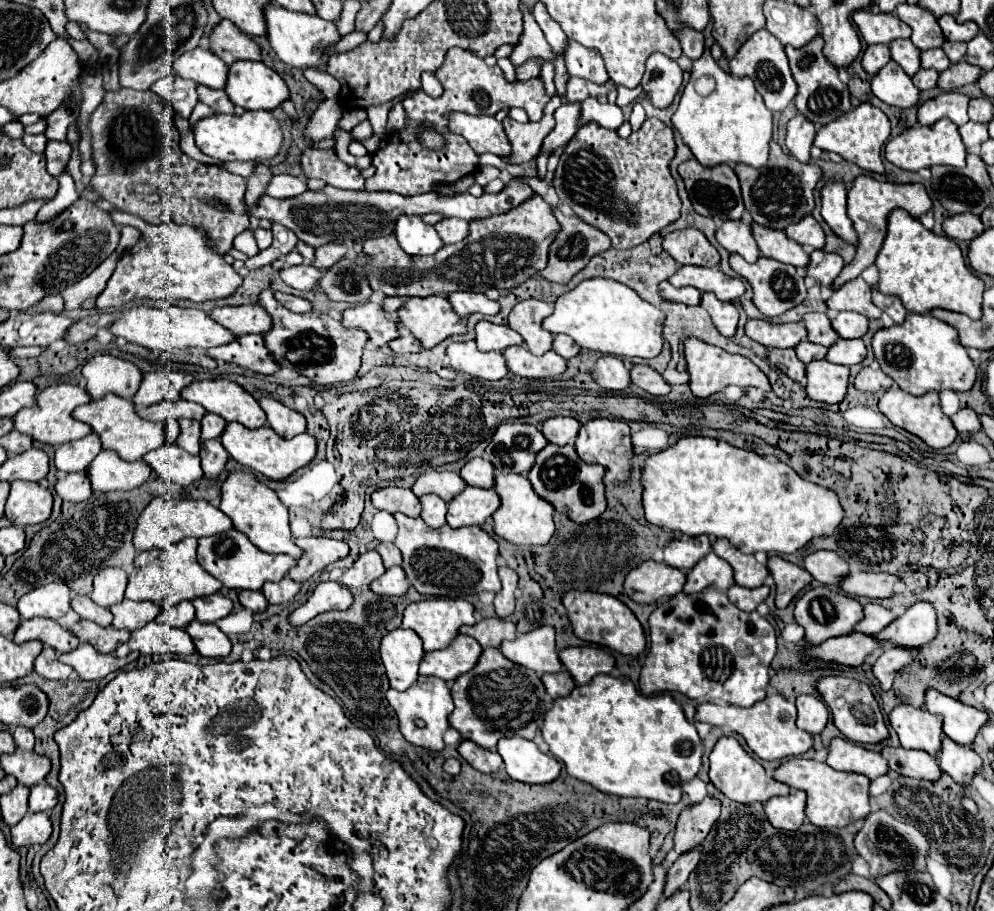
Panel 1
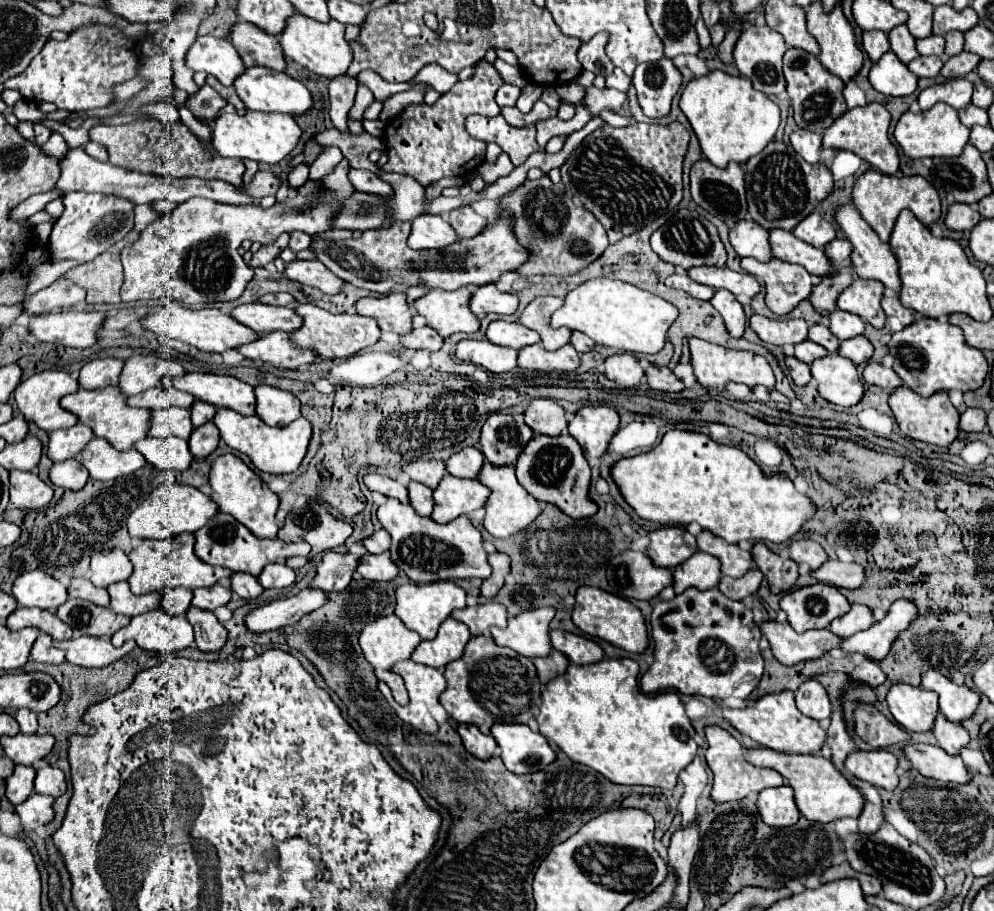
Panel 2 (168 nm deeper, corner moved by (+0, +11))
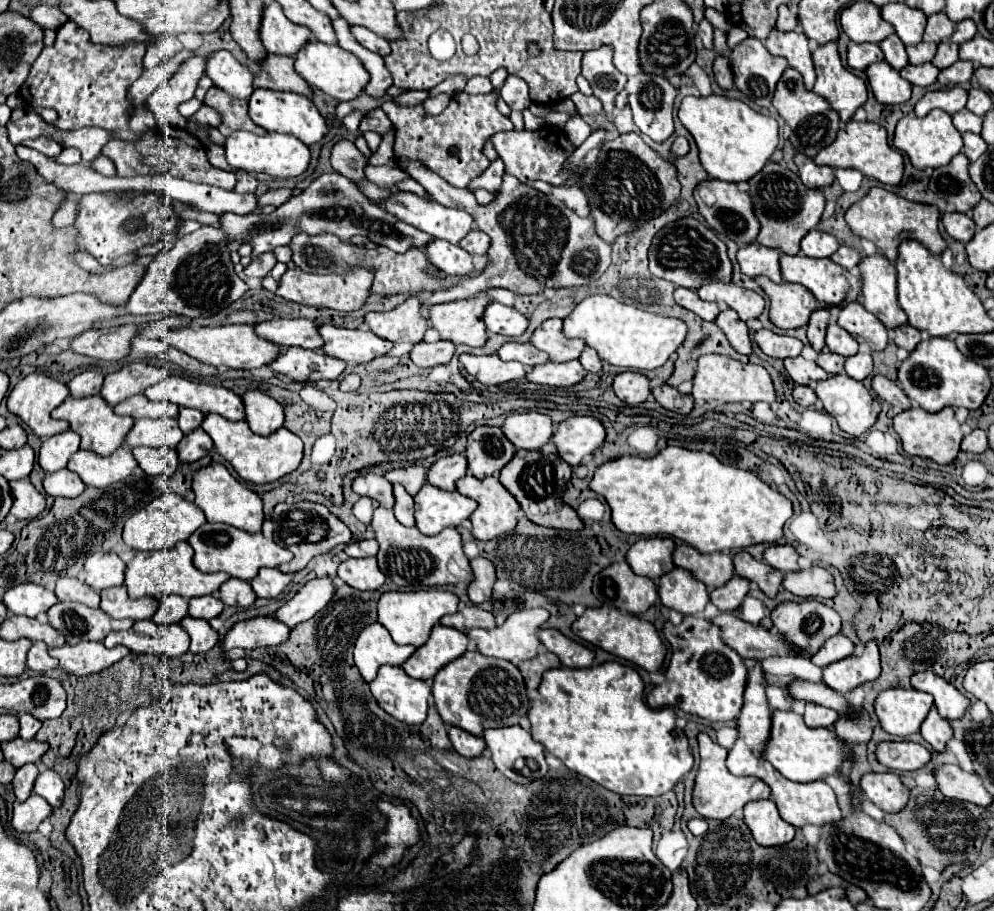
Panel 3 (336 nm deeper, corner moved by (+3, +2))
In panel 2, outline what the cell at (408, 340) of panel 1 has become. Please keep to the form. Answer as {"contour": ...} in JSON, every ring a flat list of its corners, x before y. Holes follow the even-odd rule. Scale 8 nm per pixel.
{"contour":[[423,327,423,329,413,329,411,333,401,337,401,343,409,349,429,349,429,351,439,351,443,347,443,337,437,335,435,329]]}

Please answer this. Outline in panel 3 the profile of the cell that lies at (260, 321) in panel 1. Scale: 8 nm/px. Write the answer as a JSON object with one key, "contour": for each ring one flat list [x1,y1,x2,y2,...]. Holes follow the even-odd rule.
{"contour":[[274,318,270,322,258,322,252,328,256,336,270,340,278,346,300,346,312,350,318,350,322,346,322,338,318,338,318,324,310,320]]}

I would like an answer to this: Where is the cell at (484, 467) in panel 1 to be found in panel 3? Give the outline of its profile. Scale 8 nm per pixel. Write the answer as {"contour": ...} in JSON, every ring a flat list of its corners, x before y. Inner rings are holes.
{"contour":[[452,454,446,458,436,460,430,468,428,468,428,482,432,486,438,486,442,490,454,492,456,490,456,482,460,478,464,478,468,472,468,460,464,454]]}

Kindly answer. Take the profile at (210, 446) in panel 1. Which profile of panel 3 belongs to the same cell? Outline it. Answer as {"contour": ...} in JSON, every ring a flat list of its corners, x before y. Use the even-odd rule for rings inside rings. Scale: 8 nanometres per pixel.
{"contour":[[198,428,198,430,186,434,176,450,178,450,180,462,198,462,214,452,214,444,212,444,210,436,202,428]]}

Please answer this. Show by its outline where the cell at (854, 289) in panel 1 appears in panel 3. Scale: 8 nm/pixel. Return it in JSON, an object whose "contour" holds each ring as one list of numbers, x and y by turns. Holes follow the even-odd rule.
{"contour":[[848,302,840,308,838,326,848,330,854,338,868,342,872,350,886,348,888,328,882,326,882,322,872,312,868,312,860,302]]}

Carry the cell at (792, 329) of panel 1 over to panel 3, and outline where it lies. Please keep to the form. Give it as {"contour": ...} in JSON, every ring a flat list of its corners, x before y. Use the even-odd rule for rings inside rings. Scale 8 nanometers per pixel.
{"contour":[[766,328,754,332,754,342,760,346,760,350,766,356,772,356,772,358,798,356,804,348,804,344,798,338,784,336,784,334,774,334,772,330,766,330]]}

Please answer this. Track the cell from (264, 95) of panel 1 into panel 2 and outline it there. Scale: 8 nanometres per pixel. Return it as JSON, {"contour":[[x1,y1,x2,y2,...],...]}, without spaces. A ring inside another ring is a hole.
{"contour":[[251,67,247,69,237,81,235,81,235,89,237,89,237,95,241,97,241,101,245,103,247,109,253,109,253,111,267,111,267,113,287,113,287,115,303,115,307,113,311,107,313,107,313,97,309,93,309,89,289,77,287,73,281,75,281,73,273,73,271,69,267,67]]}

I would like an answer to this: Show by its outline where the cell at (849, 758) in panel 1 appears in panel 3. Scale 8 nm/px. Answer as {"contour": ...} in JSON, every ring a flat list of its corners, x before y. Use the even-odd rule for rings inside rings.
{"contour":[[868,772,860,780,860,788,870,802,884,812,898,812,908,802,910,790,900,782,894,772]]}

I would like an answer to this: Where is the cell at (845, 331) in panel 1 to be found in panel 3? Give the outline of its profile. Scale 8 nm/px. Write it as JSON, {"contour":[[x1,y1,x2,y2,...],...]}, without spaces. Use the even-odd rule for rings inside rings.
{"contour":[[838,324,828,326,826,346,828,346,828,350,842,354,842,356,852,356,858,352,858,342,852,338,852,334,842,330]]}

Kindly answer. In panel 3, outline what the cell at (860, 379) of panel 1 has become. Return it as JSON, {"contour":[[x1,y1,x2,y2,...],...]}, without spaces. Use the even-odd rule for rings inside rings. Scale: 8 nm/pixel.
{"contour":[[874,376,874,378,872,378,872,390,874,390,874,394,876,394,880,400,888,402,888,404,890,404,894,410,898,410,898,412,910,408,910,400,908,400,906,394,902,392,902,388,900,388,894,380,890,380,890,378,886,378,886,376]]}

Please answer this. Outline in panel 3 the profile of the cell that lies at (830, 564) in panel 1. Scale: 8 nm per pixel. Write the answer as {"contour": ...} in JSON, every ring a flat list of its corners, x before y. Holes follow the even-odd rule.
{"contour":[[776,544,776,546,770,546,770,548,764,552,764,560,766,560,770,566,774,566,776,570,784,572,784,574,800,570,798,558,800,558,800,554,798,554,796,548,790,546,790,544]]}

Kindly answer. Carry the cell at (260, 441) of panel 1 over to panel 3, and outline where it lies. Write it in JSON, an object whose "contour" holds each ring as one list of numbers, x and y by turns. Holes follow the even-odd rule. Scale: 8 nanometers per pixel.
{"contour":[[208,414,202,422,202,428,214,440,216,450,232,464,236,474,254,484,276,482,282,476,294,472,302,462,302,440,286,428,280,428,270,436,258,436,248,428,246,420,230,422,218,414]]}

